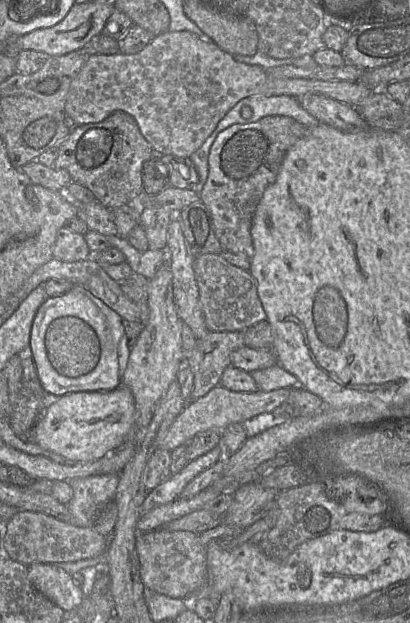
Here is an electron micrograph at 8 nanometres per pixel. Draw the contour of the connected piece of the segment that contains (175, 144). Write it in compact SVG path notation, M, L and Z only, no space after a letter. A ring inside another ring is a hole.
M167 30L155 36L136 54L91 54L70 84L64 112L73 126L101 122L115 111L127 112L135 118L142 135L156 154L191 157L213 133L226 113L243 98L256 95L287 95L296 98L304 94L316 94L356 108L372 93L356 81L273 78L258 65L236 60L214 42L204 42L189 31Z

